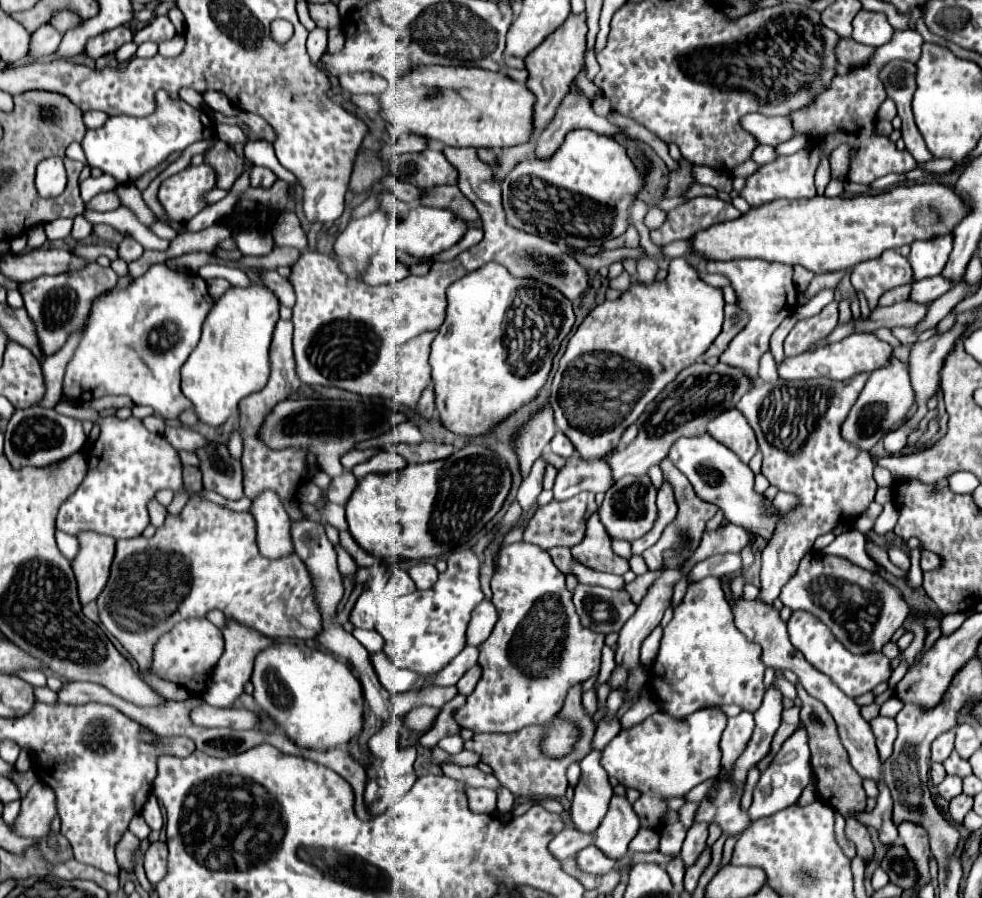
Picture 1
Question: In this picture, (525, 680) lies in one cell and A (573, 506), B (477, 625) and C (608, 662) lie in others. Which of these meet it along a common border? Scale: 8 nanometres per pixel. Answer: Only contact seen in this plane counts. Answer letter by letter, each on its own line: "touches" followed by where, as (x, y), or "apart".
A: touches (535, 544)
B: touches (494, 623)
C: touches (600, 660)

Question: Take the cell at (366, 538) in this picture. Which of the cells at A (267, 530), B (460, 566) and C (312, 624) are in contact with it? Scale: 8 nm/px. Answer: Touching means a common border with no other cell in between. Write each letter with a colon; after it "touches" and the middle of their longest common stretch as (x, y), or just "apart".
A: apart
B: touches (456, 549)
C: apart

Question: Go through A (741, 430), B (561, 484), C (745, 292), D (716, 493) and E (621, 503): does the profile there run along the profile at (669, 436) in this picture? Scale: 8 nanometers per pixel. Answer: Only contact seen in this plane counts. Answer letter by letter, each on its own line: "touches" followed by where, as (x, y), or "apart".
A: touches (717, 416)
B: touches (609, 469)
C: touches (736, 368)
D: touches (684, 436)
E: touches (630, 474)

